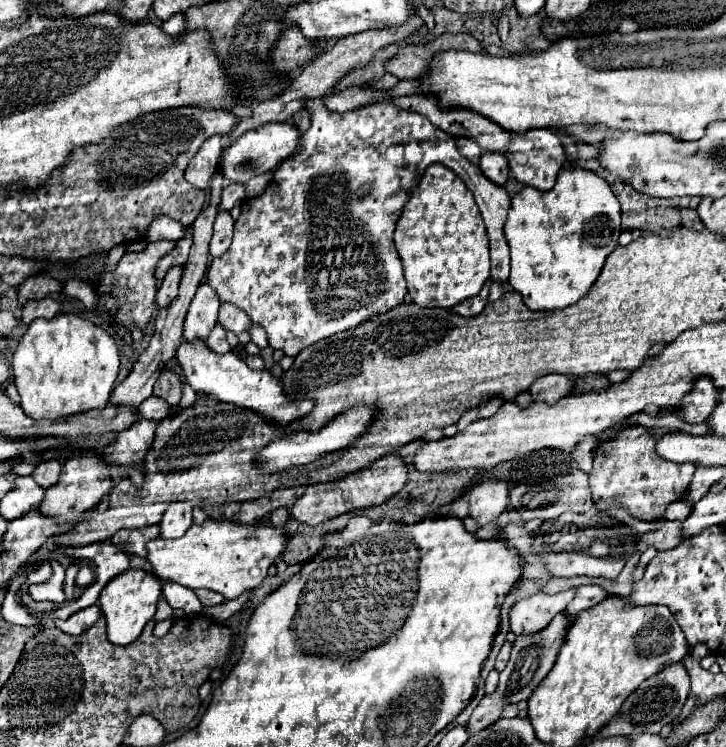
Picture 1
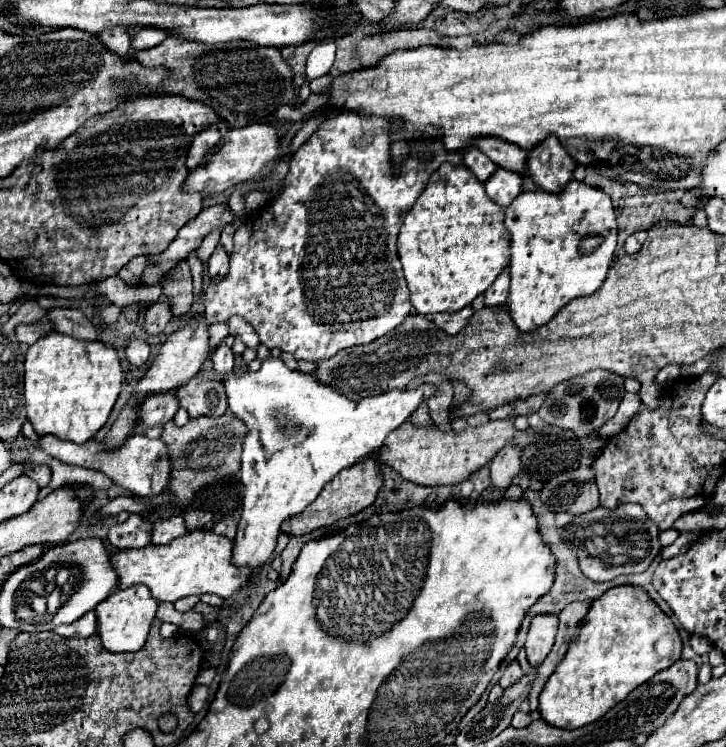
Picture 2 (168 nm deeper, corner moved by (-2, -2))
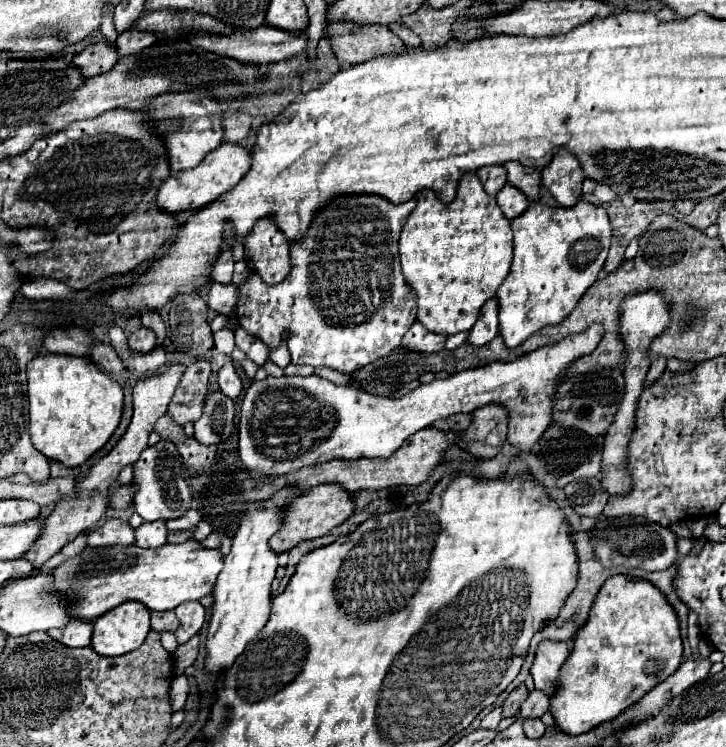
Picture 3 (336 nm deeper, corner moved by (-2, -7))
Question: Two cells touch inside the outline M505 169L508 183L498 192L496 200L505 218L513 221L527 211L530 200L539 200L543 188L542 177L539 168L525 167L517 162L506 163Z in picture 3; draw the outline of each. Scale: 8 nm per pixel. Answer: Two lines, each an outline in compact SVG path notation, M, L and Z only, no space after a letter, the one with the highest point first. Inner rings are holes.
M517 162L505 164L507 169L508 184L512 184L525 194L528 201L537 202L542 190L542 177L539 168L522 166Z
M508 183L498 192L496 200L505 218L510 221L521 216L523 212L527 211L527 207L531 205L521 190Z

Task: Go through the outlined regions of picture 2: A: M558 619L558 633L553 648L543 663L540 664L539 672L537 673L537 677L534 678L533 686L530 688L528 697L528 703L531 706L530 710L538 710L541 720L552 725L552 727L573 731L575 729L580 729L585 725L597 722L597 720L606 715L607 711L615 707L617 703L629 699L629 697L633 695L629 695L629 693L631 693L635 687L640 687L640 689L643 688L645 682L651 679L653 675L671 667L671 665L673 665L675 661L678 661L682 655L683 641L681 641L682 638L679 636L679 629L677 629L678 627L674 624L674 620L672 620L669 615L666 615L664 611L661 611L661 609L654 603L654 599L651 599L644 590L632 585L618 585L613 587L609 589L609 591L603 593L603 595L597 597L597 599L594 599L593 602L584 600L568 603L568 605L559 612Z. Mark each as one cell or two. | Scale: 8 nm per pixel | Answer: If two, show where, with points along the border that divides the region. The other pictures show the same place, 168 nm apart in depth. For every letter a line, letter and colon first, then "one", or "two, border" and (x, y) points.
A: two, border (592, 602), (562, 659), (542, 686), (537, 698), (538, 709)

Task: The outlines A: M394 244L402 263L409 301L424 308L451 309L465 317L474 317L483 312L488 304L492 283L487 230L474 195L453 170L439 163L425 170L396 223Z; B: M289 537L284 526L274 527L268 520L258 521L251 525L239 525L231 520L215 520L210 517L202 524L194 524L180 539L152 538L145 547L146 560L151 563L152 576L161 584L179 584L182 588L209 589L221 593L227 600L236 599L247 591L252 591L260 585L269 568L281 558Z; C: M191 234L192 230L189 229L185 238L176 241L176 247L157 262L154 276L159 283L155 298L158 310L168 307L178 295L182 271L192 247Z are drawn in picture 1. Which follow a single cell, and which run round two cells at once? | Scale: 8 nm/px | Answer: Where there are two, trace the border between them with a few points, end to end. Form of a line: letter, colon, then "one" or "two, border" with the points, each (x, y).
A: two, border (489, 280), (475, 295), (459, 302), (451, 309)
B: one
C: two, border (182, 268), (175, 265), (164, 275), (159, 283)

